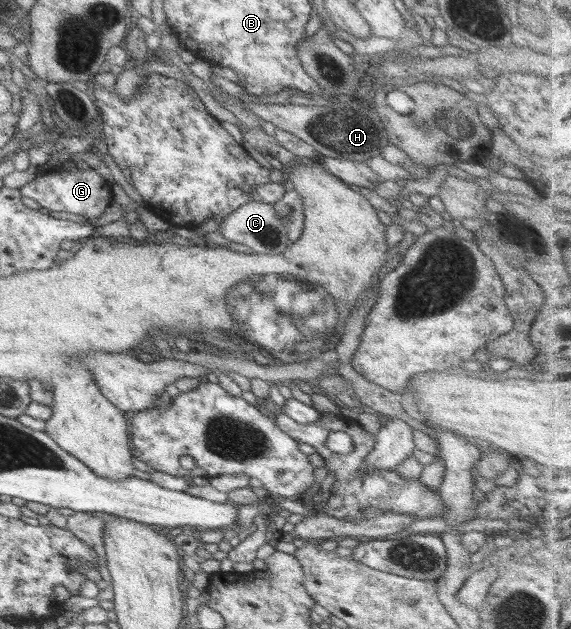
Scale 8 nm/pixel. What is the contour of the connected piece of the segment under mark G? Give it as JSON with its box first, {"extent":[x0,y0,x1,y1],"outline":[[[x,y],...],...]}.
{"extent":[17,168,112,219],"outline":[[[54,168],[51,171],[39,172],[32,181],[17,189],[22,197],[35,201],[40,208],[48,212],[66,212],[72,215],[80,215],[84,219],[96,219],[104,213],[104,209],[112,203],[111,185],[100,178],[98,173],[91,168],[80,170],[78,168],[65,172]]]}

